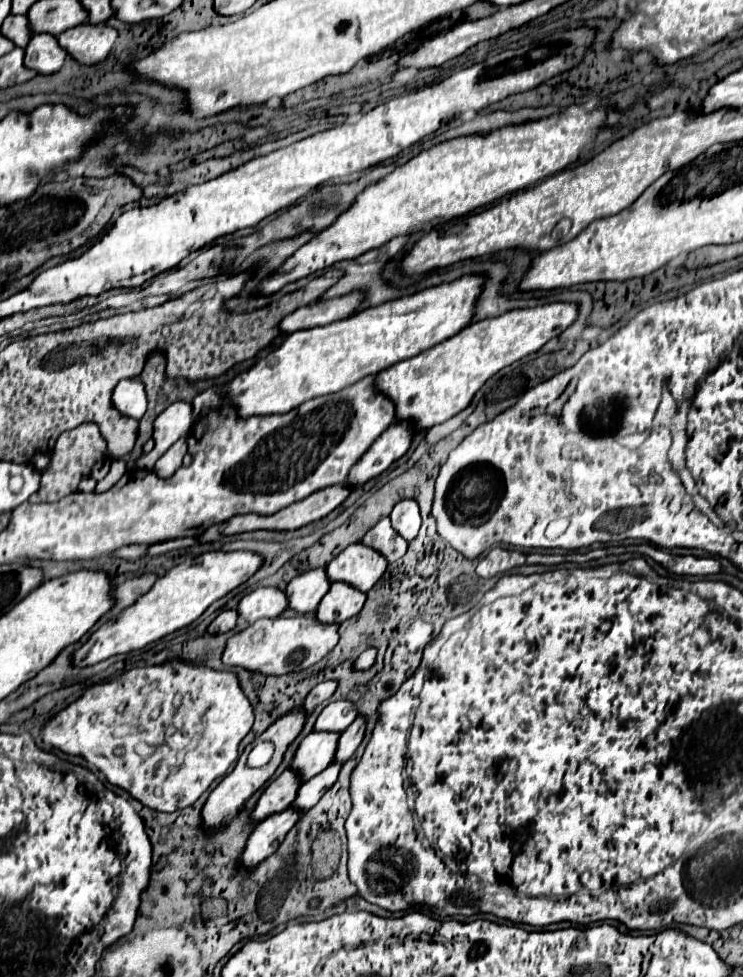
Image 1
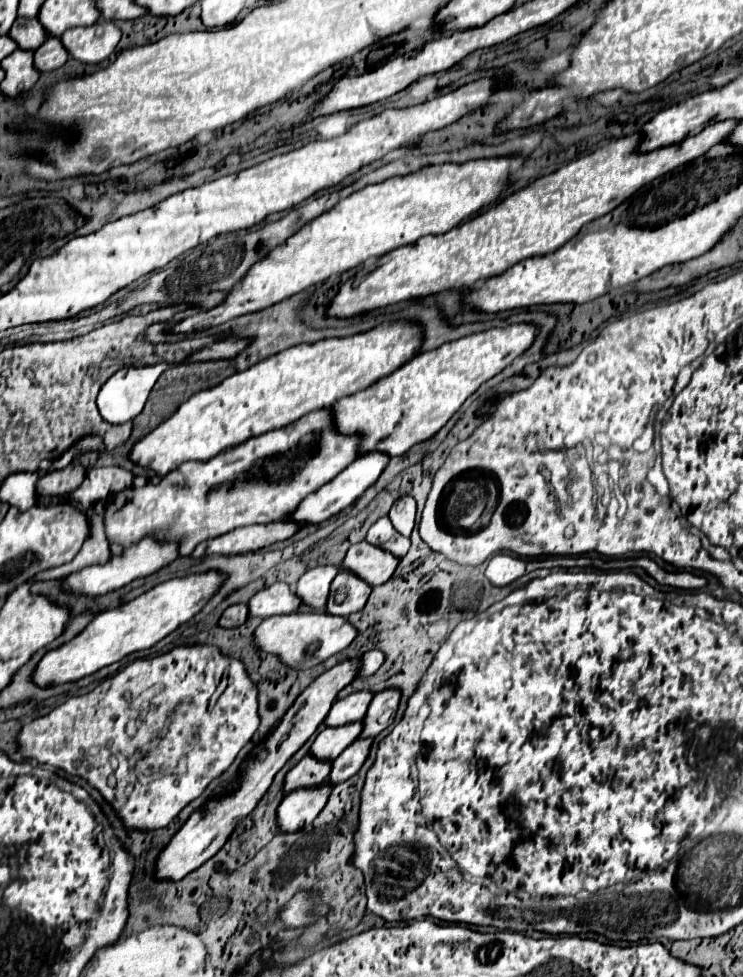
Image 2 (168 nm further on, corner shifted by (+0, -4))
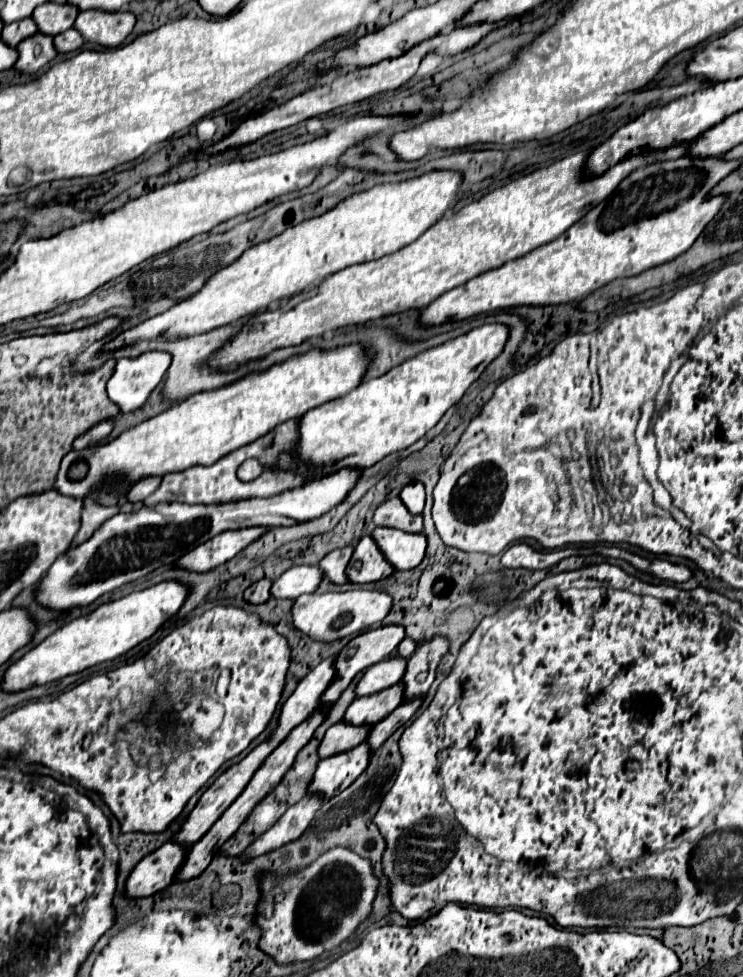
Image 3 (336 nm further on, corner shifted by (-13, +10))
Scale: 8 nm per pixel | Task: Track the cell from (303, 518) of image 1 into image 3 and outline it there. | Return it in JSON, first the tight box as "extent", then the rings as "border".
{"extent":[175,526,267,572],"border":[[[253,526],[253,528],[223,532],[187,552],[183,558],[175,562],[175,566],[189,572],[209,572],[231,560],[235,554],[239,554],[247,544],[251,544],[251,540],[255,540],[255,536],[259,536],[259,532],[267,532],[267,528]]]}

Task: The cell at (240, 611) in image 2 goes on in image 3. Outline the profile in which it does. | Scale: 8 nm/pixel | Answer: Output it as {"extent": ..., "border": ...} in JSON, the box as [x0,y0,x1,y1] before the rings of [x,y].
{"extent":[245,578,273,604],"border":[[[263,578],[263,580],[255,582],[255,584],[251,584],[251,586],[245,590],[245,600],[251,602],[251,604],[263,604],[263,602],[267,602],[271,584],[273,584],[273,582],[271,582],[269,578]]]}

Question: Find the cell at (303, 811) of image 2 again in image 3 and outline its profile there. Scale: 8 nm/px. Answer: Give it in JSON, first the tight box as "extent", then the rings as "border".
{"extent":[307,742,371,798],"border":[[[365,742],[347,752],[323,758],[307,792],[315,792],[315,788],[319,788],[319,792],[323,792],[323,796],[327,798],[343,792],[367,768],[369,758],[371,748]]]}

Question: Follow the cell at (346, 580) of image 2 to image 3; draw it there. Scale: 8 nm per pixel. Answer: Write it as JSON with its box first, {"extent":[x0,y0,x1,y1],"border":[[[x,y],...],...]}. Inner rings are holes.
{"extent":[346,534,395,584],"border":[[[365,534],[359,540],[351,562],[346,569],[346,573],[350,573],[348,575],[349,580],[353,583],[367,584],[367,582],[377,582],[381,578],[387,578],[393,572],[395,572],[395,568],[387,562],[387,558],[383,556],[383,552],[375,544],[375,540],[369,534]],[[354,560],[361,562],[361,568],[357,571],[352,567]]]}

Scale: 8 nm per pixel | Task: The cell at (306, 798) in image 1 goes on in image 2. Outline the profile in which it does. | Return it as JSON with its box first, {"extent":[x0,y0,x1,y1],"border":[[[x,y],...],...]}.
{"extent":[326,738,372,786],"border":[[[370,738],[356,740],[336,760],[332,760],[332,770],[326,778],[326,784],[336,786],[336,784],[348,780],[350,776],[354,776],[360,770],[360,766],[364,764],[368,750],[370,750],[370,744],[372,744]]]}

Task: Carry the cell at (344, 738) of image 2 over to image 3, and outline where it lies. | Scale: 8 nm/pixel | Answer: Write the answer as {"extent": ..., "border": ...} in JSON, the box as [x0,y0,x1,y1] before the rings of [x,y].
{"extent":[345,684,403,724],"border":[[[393,684],[379,694],[355,698],[347,708],[345,720],[351,720],[351,724],[377,724],[403,702],[403,692],[403,684]]]}

